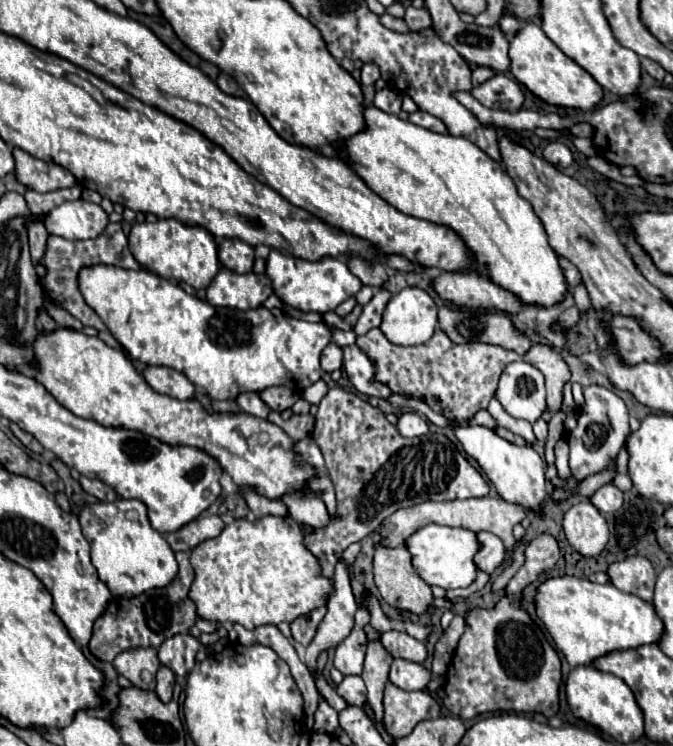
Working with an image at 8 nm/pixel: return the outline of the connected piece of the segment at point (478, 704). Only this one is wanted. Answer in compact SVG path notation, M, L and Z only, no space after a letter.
M538 535L526 545L524 557L524 565L510 579L506 595L496 607L470 609L464 615L466 627L446 671L446 697L442 699L442 705L460 719L472 719L488 711L542 713L546 717L558 711L558 689L562 681L560 659L542 629L518 603L522 587L530 585L540 571L550 571L556 565L560 559L558 543L552 535Z

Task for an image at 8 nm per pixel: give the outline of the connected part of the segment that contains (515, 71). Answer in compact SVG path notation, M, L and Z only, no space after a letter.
M526 23L510 43L510 59L512 59L512 75L518 83L522 83L528 91L540 97L548 105L566 107L566 109L582 109L588 111L600 105L604 91L596 83L596 79L584 71L578 63L566 57L540 29L536 23Z

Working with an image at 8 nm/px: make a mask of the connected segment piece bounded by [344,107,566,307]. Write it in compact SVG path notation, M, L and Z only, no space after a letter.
M366 107L364 117L366 129L350 137L344 147L348 151L354 171L370 185L372 191L376 191L382 199L386 199L390 205L406 215L414 215L418 219L426 219L454 229L470 247L474 257L474 269L488 279L492 277L490 281L512 291L524 303L550 307L564 299L566 279L558 265L556 253L548 245L544 227L532 211L532 205L528 205L528 201L518 195L514 181L496 161L492 161L484 151L480 151L464 137L428 131L410 121L402 121L396 115L388 115L376 107Z

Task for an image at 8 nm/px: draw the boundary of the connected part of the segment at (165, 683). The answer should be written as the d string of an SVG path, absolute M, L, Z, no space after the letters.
M160 667L158 673L155 675L155 693L160 697L160 701L168 703L172 699L172 691L174 691L174 685L176 685L176 677L174 673L168 669L168 667Z

